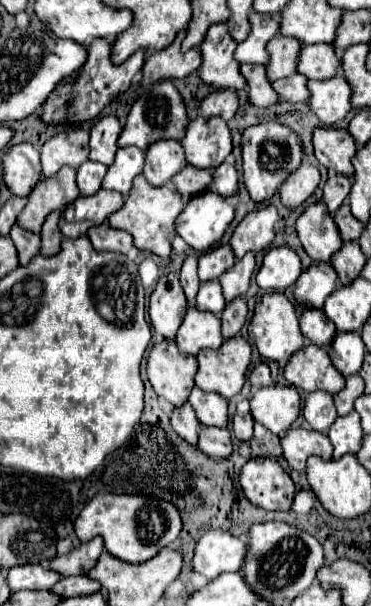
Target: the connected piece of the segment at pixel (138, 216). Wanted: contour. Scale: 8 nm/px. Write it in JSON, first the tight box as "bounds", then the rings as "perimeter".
{"bounds":[108,174,184,260],"perimeter":[[[140,174],[138,178],[134,178],[134,186],[130,190],[126,204],[122,206],[122,210],[110,214],[108,224],[112,228],[126,230],[134,238],[134,246],[138,250],[150,252],[150,254],[156,254],[156,256],[168,260],[172,254],[172,240],[176,236],[174,222],[182,210],[184,210],[182,196],[172,184],[164,184],[164,186],[156,188],[156,186],[150,186],[146,182],[146,178]]]}

